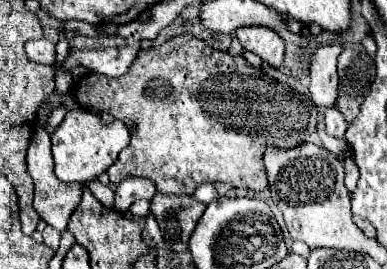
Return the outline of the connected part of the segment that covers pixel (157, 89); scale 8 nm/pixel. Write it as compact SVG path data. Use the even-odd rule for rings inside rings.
M187 33L171 37L161 47L139 51L129 71L121 77L113 79L99 73L85 73L73 81L69 91L83 109L105 111L127 127L135 125L135 131L131 131L131 143L119 153L119 159L107 171L111 183L119 185L127 177L147 177L155 181L157 191L167 195L193 193L207 181L225 181L237 189L263 191L267 187L261 161L265 147L295 147L307 141L309 135L305 133L311 133L317 127L317 109L309 103L307 93L309 79L301 79L301 75L295 77L291 71L279 73L279 79L273 79L249 65L245 57L233 57L225 51L217 51L201 37Z

